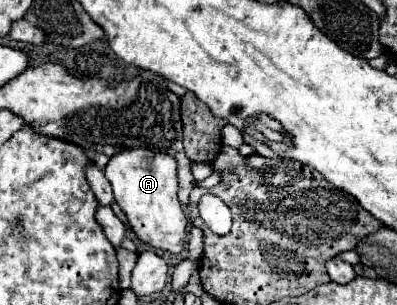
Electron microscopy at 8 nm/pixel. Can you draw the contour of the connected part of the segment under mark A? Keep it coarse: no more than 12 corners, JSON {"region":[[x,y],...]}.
{"region":[[115,154],[105,176],[135,236],[181,254],[173,158]]}

